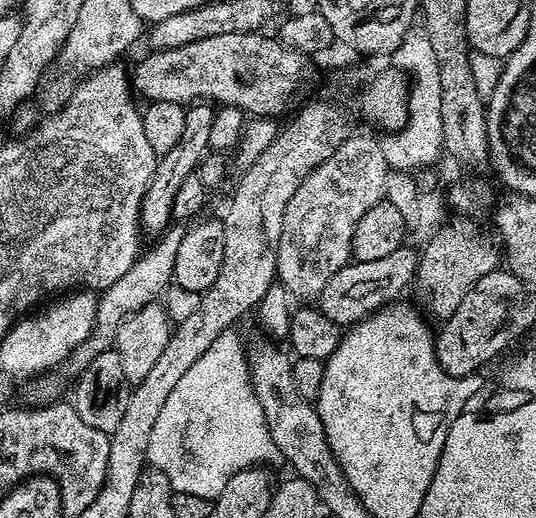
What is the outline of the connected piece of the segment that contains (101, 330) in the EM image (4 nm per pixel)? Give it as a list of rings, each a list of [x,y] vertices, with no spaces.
[[[169,225],[167,230],[153,241],[156,243],[141,253],[137,262],[130,268],[130,272],[126,272],[122,280],[114,280],[114,284],[110,284],[110,288],[106,288],[99,295],[96,303],[96,325],[93,326],[92,333],[70,355],[70,362],[73,362],[76,368],[87,366],[90,360],[94,360],[94,356],[109,349],[113,345],[121,322],[125,322],[138,308],[157,301],[161,297],[159,294],[168,285],[170,287],[173,285],[175,256],[178,255],[178,247],[182,244],[186,233],[185,227],[180,226],[183,225]]]

